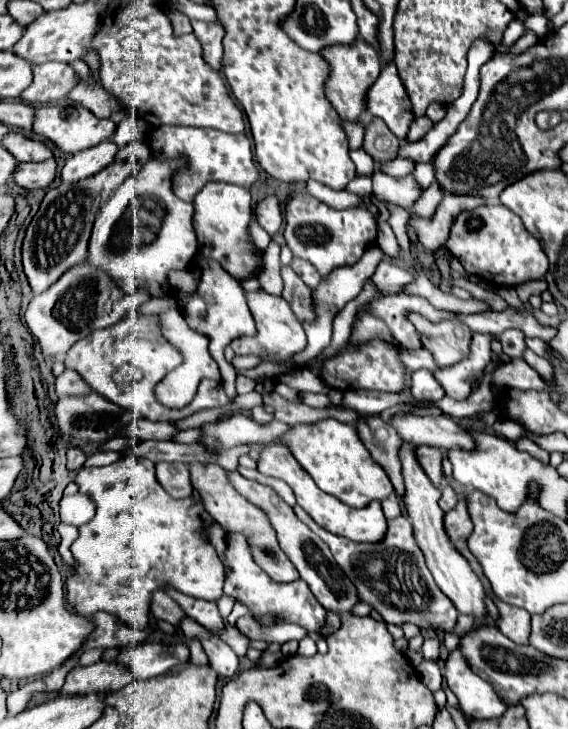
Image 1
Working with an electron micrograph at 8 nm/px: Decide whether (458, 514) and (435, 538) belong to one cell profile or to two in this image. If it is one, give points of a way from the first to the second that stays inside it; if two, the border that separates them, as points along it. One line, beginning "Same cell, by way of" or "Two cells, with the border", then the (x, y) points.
Two cells, with the border (446, 513), (444, 517), (445, 532), (453, 546), (457, 549), (457, 552), (469, 562), (473, 572), (479, 577), (484, 586), (486, 597)

